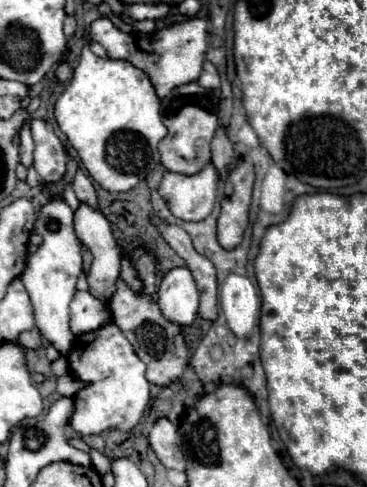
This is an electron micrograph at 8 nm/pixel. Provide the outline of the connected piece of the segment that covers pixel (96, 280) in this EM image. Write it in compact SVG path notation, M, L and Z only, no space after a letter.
M80 202L78 210L74 212L74 232L78 236L78 240L90 248L90 252L94 254L94 260L92 260L92 268L88 272L88 286L90 286L90 294L102 302L108 302L110 296L114 294L116 290L116 280L120 276L120 248L112 236L112 226L110 222L106 220L106 216L98 210L98 208L92 208L84 202Z

